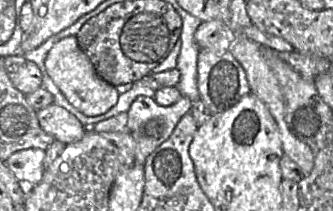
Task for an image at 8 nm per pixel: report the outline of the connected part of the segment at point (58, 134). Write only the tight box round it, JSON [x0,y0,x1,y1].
[37,103,86,145]

